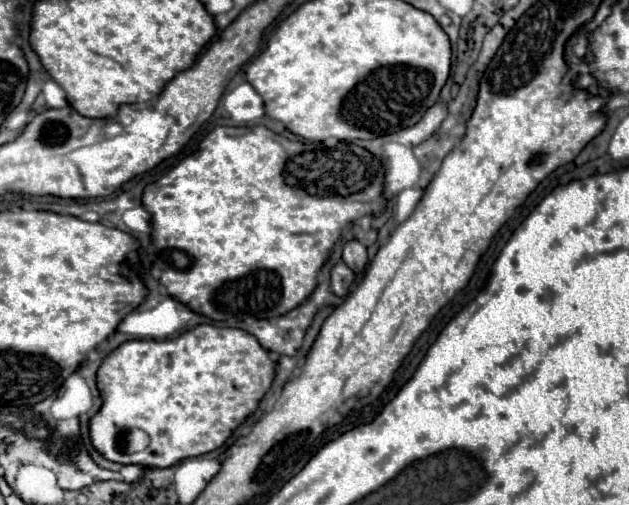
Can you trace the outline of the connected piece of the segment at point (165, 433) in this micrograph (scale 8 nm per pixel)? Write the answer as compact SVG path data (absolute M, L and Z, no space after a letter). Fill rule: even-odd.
M200 324L176 338L170 338L170 340L130 340L130 342L124 342L120 348L116 348L100 366L98 370L98 386L102 390L102 398L104 398L104 404L100 408L100 412L90 420L90 436L92 436L92 444L94 448L108 460L114 460L114 462L120 462L120 464L140 464L140 466L148 466L148 468L168 468L184 458L196 458L196 456L204 456L208 452L214 452L216 448L220 448L228 438L230 434L258 408L262 396L270 390L272 382L274 382L274 376L276 376L276 362L270 360L268 356L268 350L260 346L260 342L240 330L240 328L218 328L218 326L212 326L212 324ZM128 428L140 428L144 430L146 434L150 434L150 446L138 454L124 454L120 448L118 448L118 434L128 430Z

